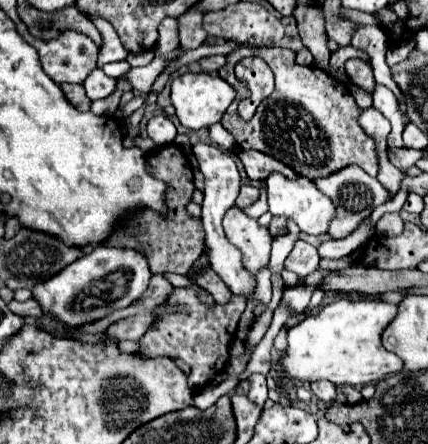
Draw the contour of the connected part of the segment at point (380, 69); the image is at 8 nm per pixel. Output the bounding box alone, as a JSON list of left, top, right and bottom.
[351,25,401,97]

